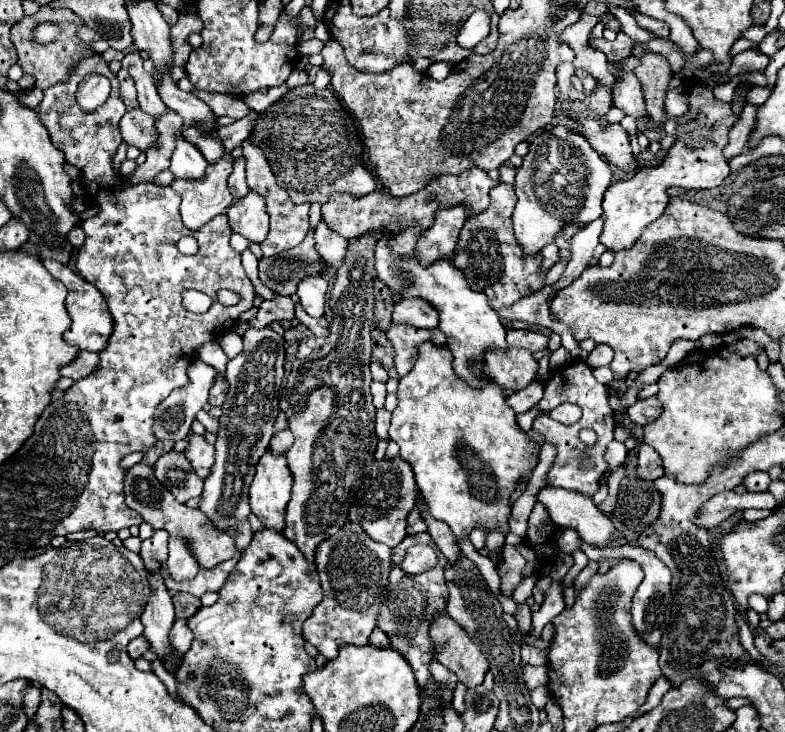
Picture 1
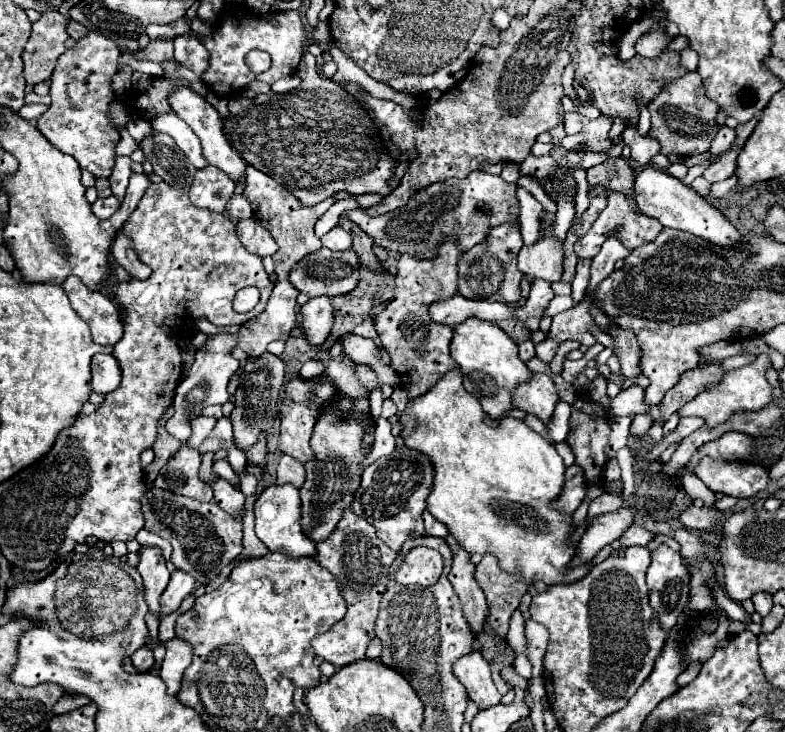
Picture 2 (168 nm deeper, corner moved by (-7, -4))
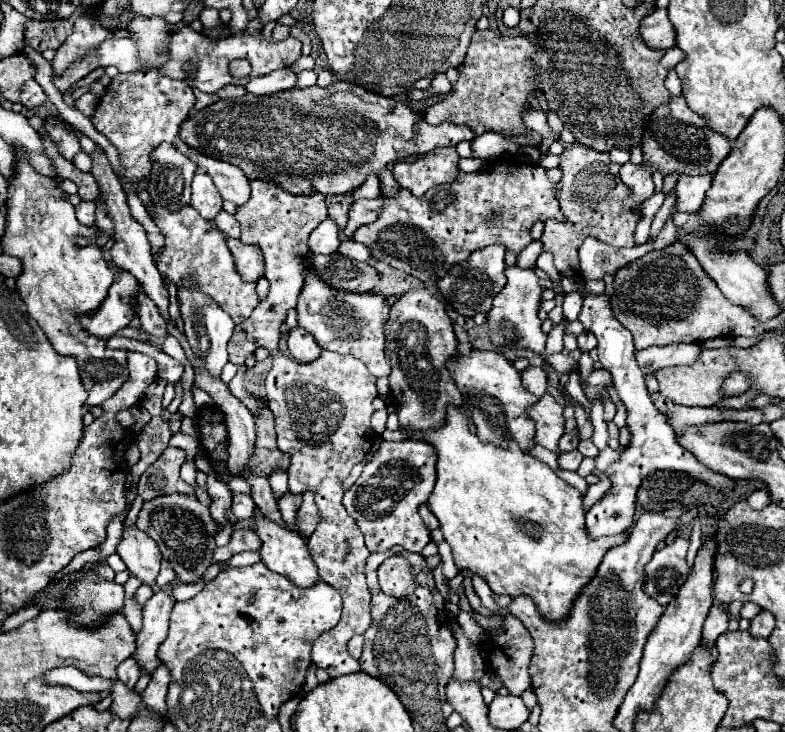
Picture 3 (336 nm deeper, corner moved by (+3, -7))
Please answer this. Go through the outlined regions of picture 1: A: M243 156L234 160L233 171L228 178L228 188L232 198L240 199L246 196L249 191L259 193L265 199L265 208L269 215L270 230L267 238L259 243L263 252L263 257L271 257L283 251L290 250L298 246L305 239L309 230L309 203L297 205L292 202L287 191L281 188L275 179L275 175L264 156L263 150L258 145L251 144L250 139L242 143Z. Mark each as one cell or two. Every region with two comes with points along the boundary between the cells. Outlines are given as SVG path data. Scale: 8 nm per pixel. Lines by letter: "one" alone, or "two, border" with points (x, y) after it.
A: two, border (243, 157), (245, 180), (250, 190)

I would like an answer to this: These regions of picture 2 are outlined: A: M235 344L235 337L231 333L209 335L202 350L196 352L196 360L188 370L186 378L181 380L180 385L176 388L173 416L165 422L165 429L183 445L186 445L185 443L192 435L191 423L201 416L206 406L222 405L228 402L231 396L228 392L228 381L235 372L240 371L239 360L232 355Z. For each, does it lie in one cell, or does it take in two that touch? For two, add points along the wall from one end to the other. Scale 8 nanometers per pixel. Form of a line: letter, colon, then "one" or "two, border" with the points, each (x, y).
A: one

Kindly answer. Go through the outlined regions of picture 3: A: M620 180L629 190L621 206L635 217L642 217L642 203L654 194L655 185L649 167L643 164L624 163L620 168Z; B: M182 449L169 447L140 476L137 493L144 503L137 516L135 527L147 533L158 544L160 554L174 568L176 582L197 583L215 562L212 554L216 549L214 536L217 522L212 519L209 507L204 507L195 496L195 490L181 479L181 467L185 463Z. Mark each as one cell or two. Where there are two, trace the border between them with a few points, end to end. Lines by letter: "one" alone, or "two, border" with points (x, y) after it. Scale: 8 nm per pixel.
A: one
B: two, border (194, 495), (174, 492), (144, 501)

